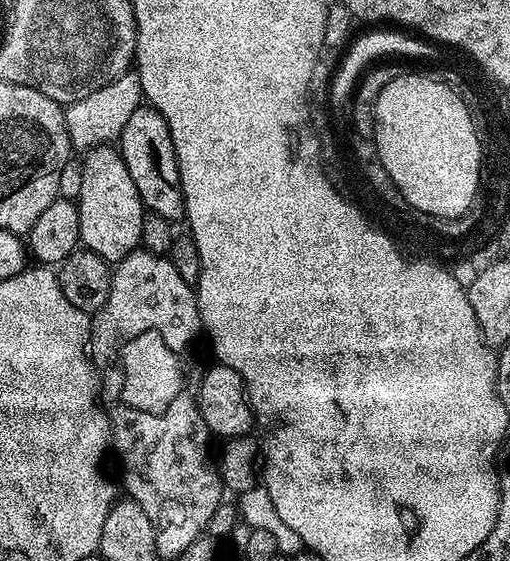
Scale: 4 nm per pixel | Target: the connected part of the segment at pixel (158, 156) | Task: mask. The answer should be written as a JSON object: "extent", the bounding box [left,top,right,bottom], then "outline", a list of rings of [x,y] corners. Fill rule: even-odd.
{"extent":[120,106,186,221],"outline":[[[152,106],[138,107],[128,120],[128,125],[124,125],[120,150],[124,165],[128,165],[128,177],[132,177],[136,193],[140,193],[142,198],[143,208],[160,213],[160,217],[171,221],[181,220],[186,214],[186,204],[182,202],[180,169],[166,118]]]}

